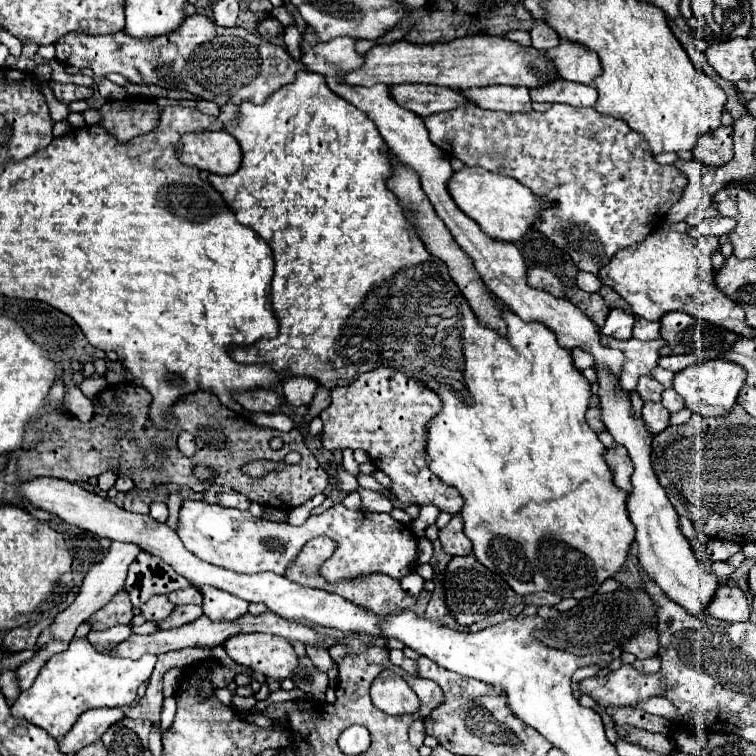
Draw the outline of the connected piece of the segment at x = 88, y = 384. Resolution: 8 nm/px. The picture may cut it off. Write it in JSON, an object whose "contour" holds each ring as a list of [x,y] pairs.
{"contour":[[[104,378],[86,380],[86,382],[84,382],[84,396],[88,396],[88,398],[92,400],[92,398],[96,398],[96,396],[102,392],[104,386],[106,386],[106,380],[104,380]]]}

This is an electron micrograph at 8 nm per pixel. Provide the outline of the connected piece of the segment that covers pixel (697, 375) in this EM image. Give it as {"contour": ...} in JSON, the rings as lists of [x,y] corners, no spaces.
{"contour":[[[706,360],[678,372],[674,376],[674,390],[684,398],[686,406],[692,412],[702,416],[724,416],[736,406],[744,382],[746,370],[742,366],[736,366],[728,360]]]}

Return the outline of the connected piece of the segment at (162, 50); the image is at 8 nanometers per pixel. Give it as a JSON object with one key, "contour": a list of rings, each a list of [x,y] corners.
{"contour":[[[194,14],[184,24],[158,40],[132,40],[124,32],[112,36],[64,36],[56,44],[56,60],[64,66],[90,68],[96,76],[118,72],[134,84],[158,84],[162,88],[182,88],[190,94],[212,100],[218,106],[228,102],[264,102],[278,86],[290,84],[296,72],[306,70],[300,60],[294,60],[282,46],[262,40],[256,32],[240,26],[222,28],[206,16]]]}

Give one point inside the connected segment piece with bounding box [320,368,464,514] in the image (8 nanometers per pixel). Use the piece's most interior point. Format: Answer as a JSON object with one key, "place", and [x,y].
{"place":[384,412]}

